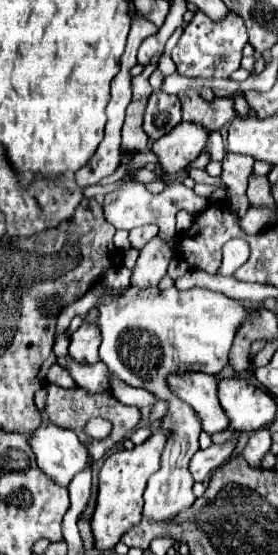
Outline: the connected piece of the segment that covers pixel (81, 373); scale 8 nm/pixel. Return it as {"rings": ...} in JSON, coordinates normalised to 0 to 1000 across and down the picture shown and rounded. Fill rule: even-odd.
{"rings":[[[230,640],[209,647],[209,658],[245,665],[259,683],[281,690],[281,697],[309,701],[317,708],[381,708],[396,705],[396,686],[388,686],[388,661],[353,650],[338,658],[295,658],[273,654],[252,640]]]}

